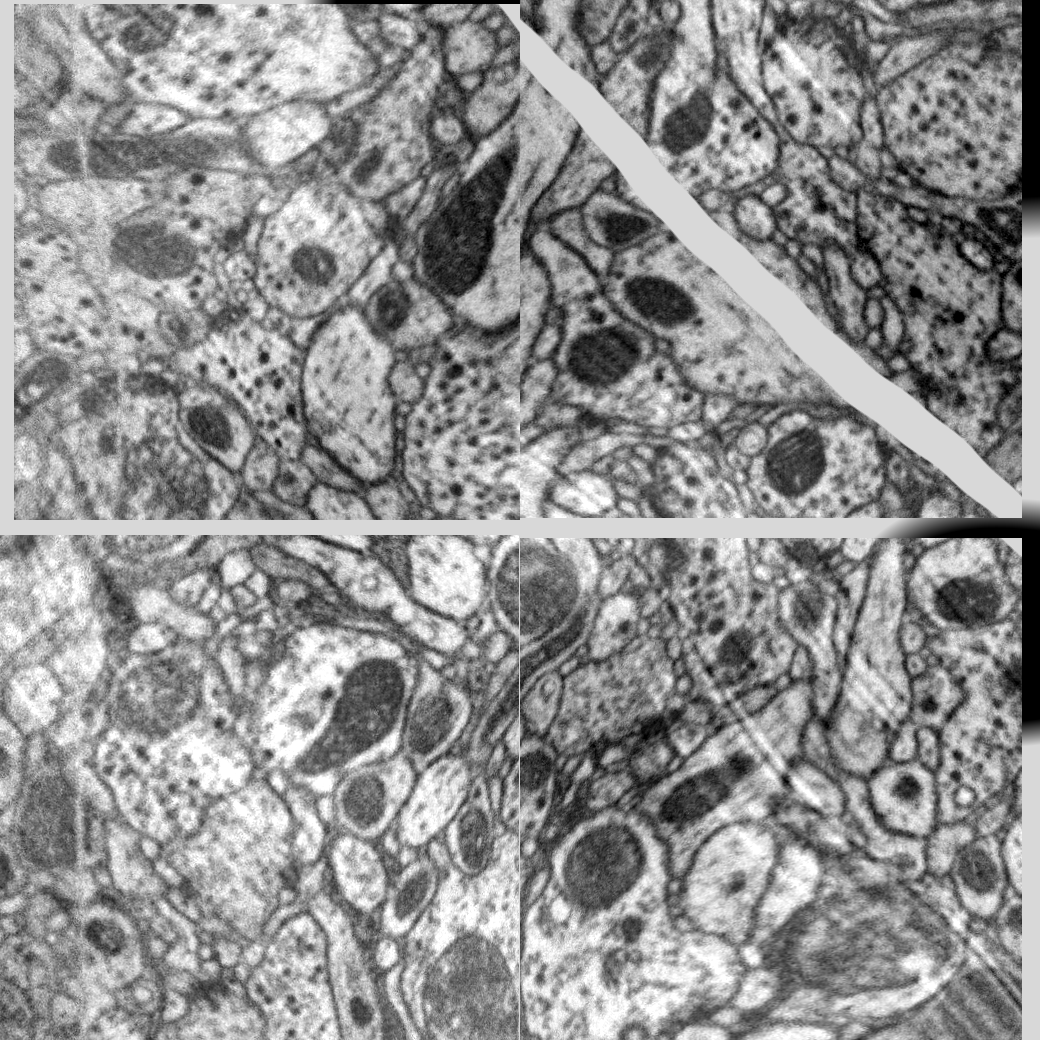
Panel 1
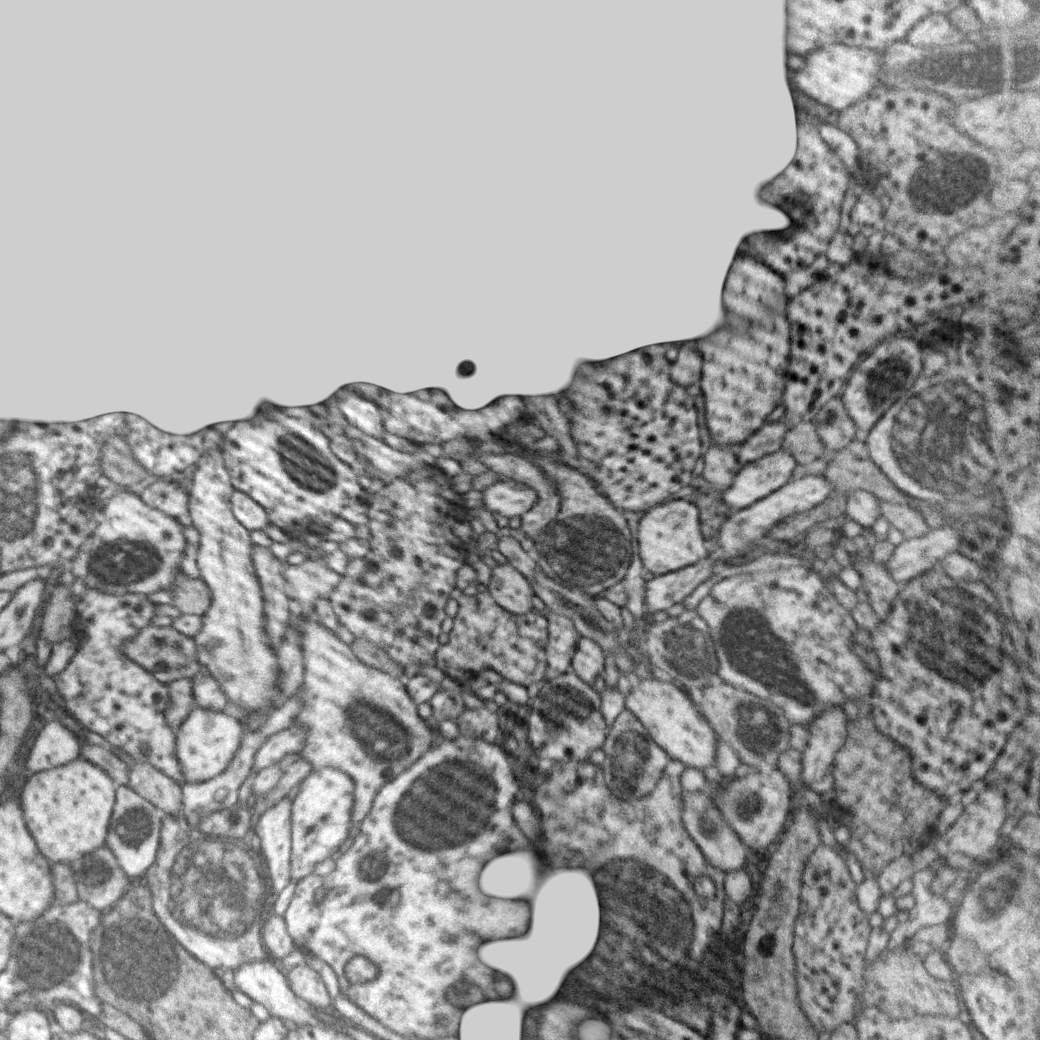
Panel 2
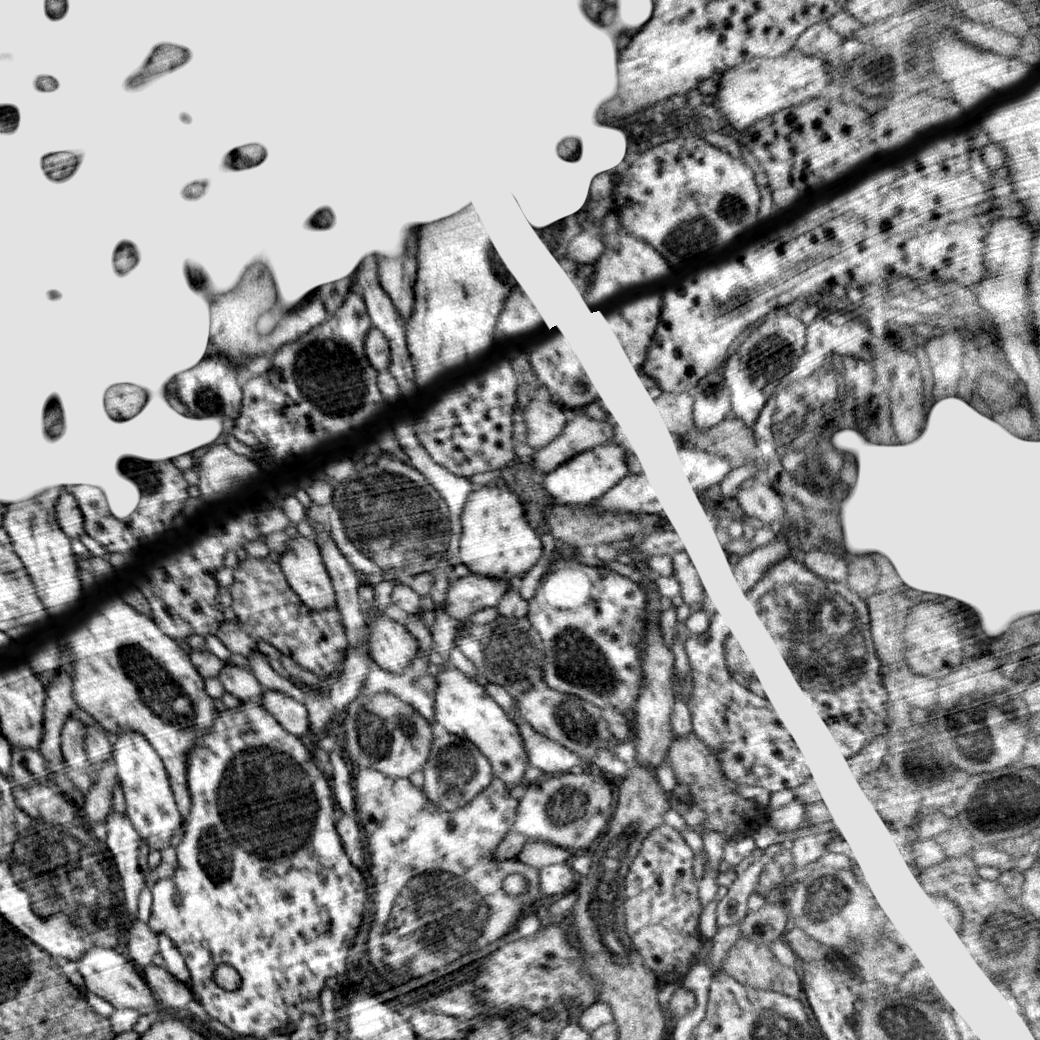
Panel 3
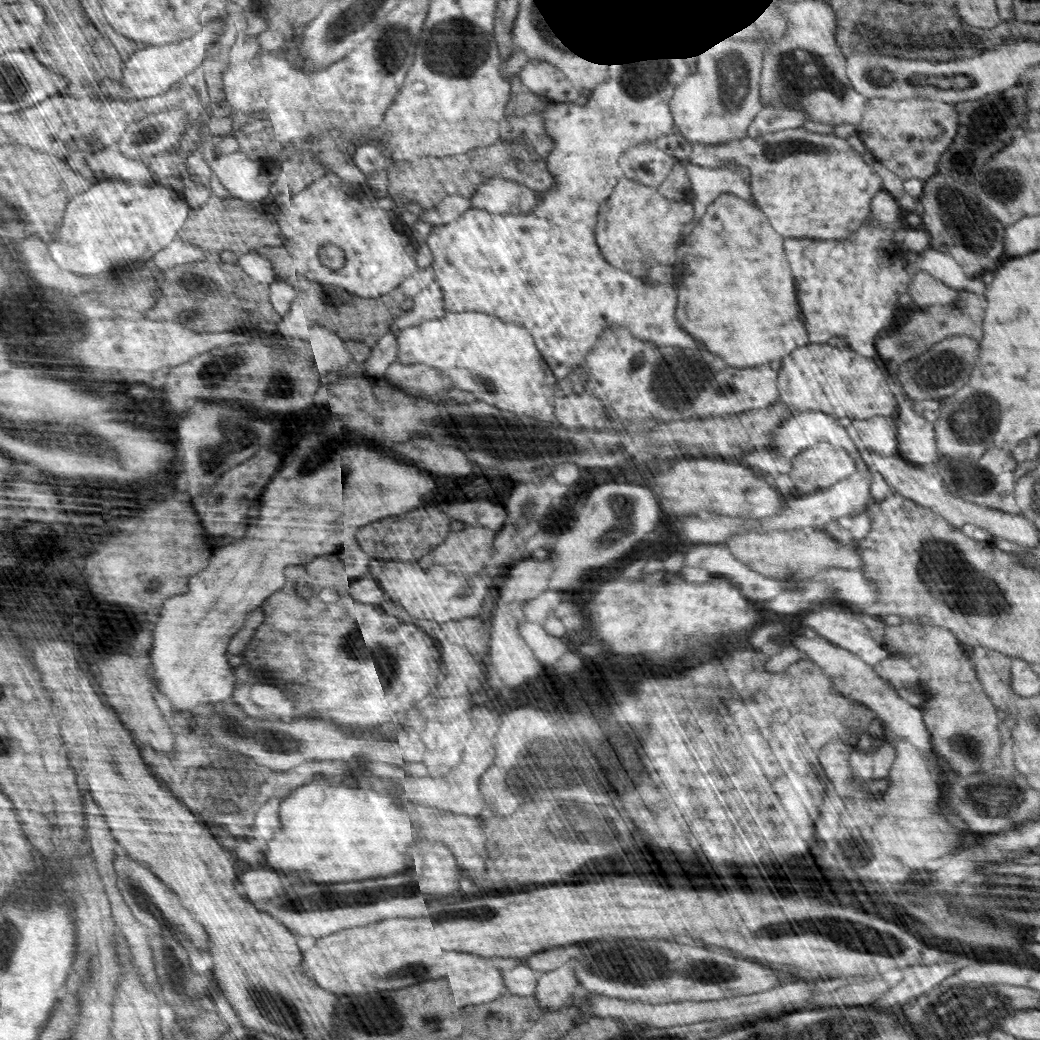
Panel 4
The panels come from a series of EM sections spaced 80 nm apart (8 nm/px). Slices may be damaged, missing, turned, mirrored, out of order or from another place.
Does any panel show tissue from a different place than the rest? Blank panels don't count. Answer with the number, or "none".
4

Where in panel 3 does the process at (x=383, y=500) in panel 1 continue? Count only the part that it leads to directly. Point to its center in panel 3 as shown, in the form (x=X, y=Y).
(x=545, y=419)

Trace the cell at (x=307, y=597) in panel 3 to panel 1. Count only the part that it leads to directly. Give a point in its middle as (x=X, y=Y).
(x=616, y=624)

